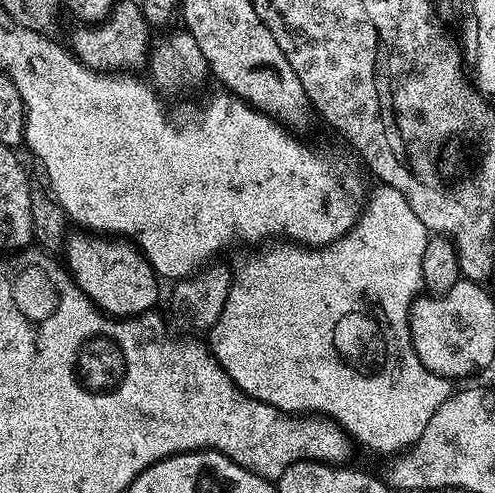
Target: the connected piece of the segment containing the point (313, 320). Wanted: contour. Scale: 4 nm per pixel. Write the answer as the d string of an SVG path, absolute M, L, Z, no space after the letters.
M385 186L378 189L379 192L371 200L369 197L365 201L360 218L353 228L333 244L310 247L299 246L293 242L278 242L275 243L278 244L275 248L263 247L259 256L252 257L233 277L228 290L228 302L224 302L220 318L213 328L209 329L208 336L211 336L211 340L208 340L208 347L228 374L228 378L234 380L239 392L254 400L271 404L282 412L321 414L335 420L355 445L363 444L368 451L379 452L380 455L390 458L405 452L420 439L428 422L432 422L432 414L436 414L436 410L444 406L446 399L451 396L452 387L450 388L451 381L447 377L437 376L435 372L428 370L428 366L422 364L422 359L414 348L410 307L413 306L418 292L423 291L420 258L424 258L424 246L428 239L426 227L400 191Z

